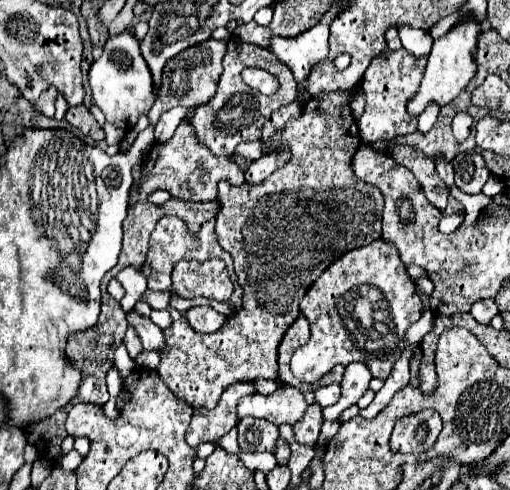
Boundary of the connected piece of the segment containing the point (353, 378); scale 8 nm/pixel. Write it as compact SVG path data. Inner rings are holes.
M355 362L351 366L347 366L345 376L341 380L341 388L343 388L341 398L335 406L325 408L325 420L335 420L345 408L357 404L357 400L369 388L369 380L371 380L371 372L363 362Z

